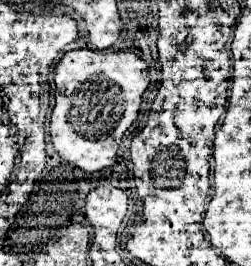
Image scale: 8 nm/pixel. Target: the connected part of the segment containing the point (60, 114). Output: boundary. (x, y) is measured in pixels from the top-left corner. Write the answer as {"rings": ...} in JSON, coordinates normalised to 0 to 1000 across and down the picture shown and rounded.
{"rings":[[[351,180],[279,188],[247,211],[247,226],[215,263],[215,316],[223,316],[215,346],[223,398],[207,414],[199,511],[223,571],[263,609],[311,624],[335,647],[390,647],[438,632],[462,609],[478,519],[542,451],[566,391],[566,353],[598,316],[590,241],[534,195],[438,195],[438,188],[351,188]]]}

